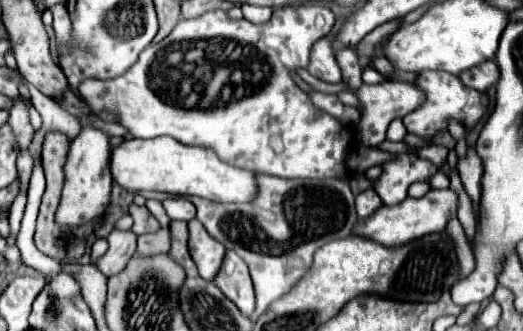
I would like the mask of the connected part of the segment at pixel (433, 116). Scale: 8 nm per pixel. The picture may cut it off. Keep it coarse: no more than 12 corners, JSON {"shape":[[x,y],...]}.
{"shape":[[422,71],[426,101],[402,121],[432,139],[446,119],[476,125],[488,97],[450,73]]}

